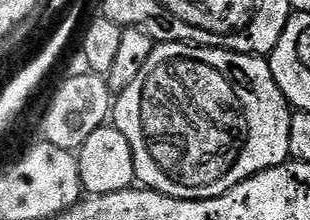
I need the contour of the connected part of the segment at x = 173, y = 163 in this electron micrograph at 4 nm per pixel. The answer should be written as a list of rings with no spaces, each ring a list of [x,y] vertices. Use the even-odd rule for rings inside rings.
[[[156,43],[155,49],[153,50],[153,54],[149,54],[149,62],[145,62],[144,68],[141,70],[141,74],[137,74],[137,78],[130,86],[125,86],[125,90],[121,93],[118,93],[114,97],[113,100],[113,127],[123,134],[129,134],[129,130],[133,130],[133,138],[131,140],[137,140],[139,144],[134,144],[137,146],[137,154],[141,156],[141,154],[145,154],[145,158],[147,158],[147,172],[149,172],[149,176],[145,176],[147,178],[147,182],[144,185],[146,189],[154,190],[160,192],[163,196],[172,196],[173,198],[177,198],[178,200],[212,200],[213,198],[217,198],[221,194],[225,194],[229,190],[233,190],[233,186],[237,186],[241,182],[245,182],[250,176],[256,176],[257,174],[261,174],[265,170],[269,170],[270,168],[276,168],[277,166],[281,166],[282,164],[288,163],[289,160],[289,130],[291,129],[291,114],[292,107],[288,104],[287,99],[285,98],[285,94],[281,92],[281,87],[277,86],[277,82],[274,81],[273,71],[270,70],[270,62],[267,58],[262,56],[246,56],[243,52],[230,52],[227,48],[221,48],[218,46],[200,46],[198,44],[160,44]],[[171,176],[175,176],[175,178],[179,178],[181,182],[183,182],[183,186],[185,188],[181,188],[181,186],[175,186],[173,182],[167,182],[167,178],[171,178]]]

